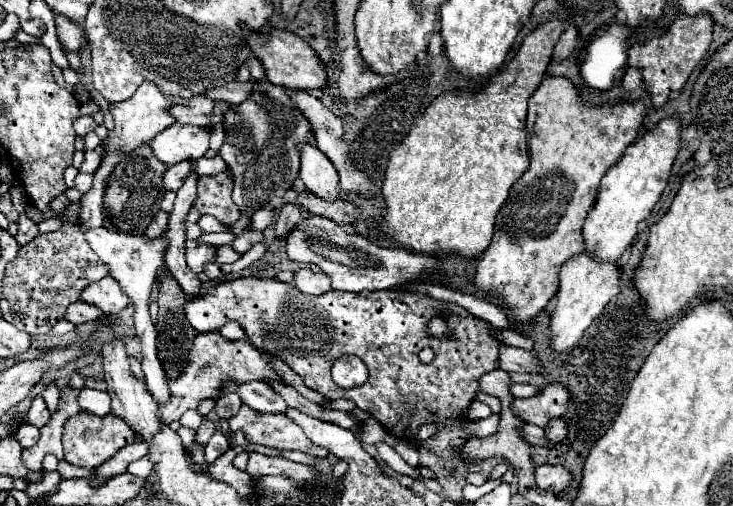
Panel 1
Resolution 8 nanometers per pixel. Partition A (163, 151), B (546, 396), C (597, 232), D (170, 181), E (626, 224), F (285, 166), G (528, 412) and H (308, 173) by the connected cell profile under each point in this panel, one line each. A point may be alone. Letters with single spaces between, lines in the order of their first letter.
A
B G
C E
D
F
H

